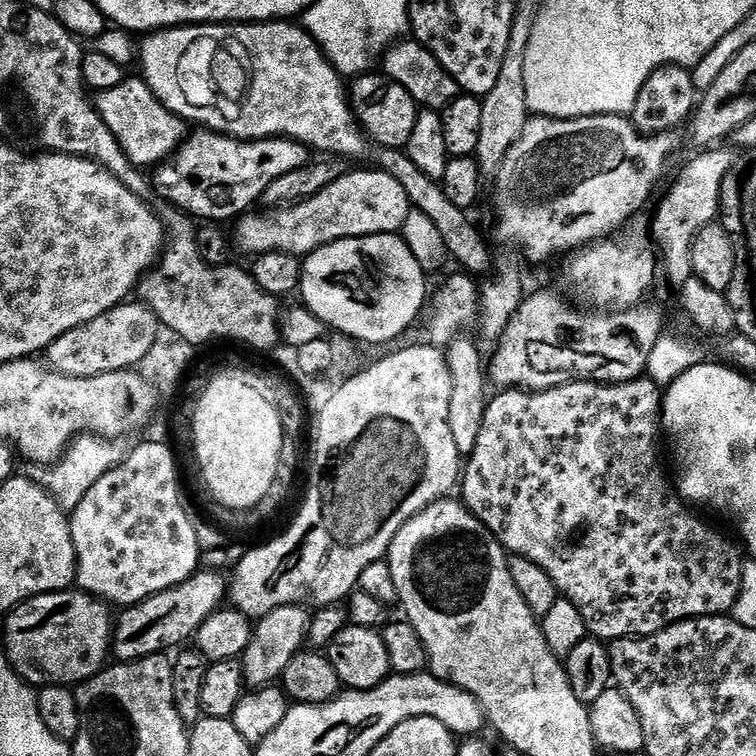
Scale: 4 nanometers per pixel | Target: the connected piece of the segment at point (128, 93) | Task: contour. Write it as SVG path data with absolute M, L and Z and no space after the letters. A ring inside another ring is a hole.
M126 78L118 86L99 93L94 105L100 117L110 126L114 138L122 146L129 160L137 166L165 163L167 156L171 157L185 143L185 121L175 116L161 100L150 90L150 86L142 78Z

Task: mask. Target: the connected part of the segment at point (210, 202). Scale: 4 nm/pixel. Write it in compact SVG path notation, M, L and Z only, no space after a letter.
M268 137L244 141L242 152L208 154L202 160L198 160L202 168L196 168L192 174L181 180L174 179L170 202L191 217L198 216L216 222L234 217L237 219L251 211L254 208L252 206L263 199L265 190L274 181L292 170L304 168L311 163L310 154L312 155L309 145L292 137Z

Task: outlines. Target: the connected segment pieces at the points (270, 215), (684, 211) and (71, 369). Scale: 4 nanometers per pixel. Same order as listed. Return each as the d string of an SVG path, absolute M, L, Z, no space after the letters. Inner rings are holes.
M388 171L348 172L345 176L337 175L331 184L299 202L260 212L253 220L245 215L239 221L238 244L241 249L265 248L267 252L286 252L303 258L335 240L399 233L413 208L402 182Z
M728 146L708 148L701 152L704 153L692 159L683 168L661 202L652 222L652 234L662 252L666 274L676 288L680 288L692 278L693 243L701 229L719 217L722 210L722 187L735 169L738 159L737 153Z
M140 300L117 304L82 326L75 327L46 349L46 362L68 377L94 377L127 371L141 365L152 346L161 339L162 323L151 307Z

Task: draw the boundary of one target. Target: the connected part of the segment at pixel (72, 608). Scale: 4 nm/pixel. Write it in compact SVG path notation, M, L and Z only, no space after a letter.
M79 590L35 596L7 613L3 651L8 653L12 669L30 685L80 685L109 663L114 637L111 611L105 601Z

